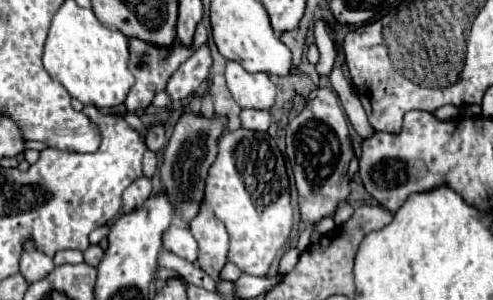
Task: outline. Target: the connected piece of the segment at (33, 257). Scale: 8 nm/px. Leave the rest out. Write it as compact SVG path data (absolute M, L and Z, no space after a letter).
M26 242L24 254L20 258L20 274L26 278L26 282L32 284L34 280L44 280L52 270L54 270L52 258L34 250L34 246L30 242Z

